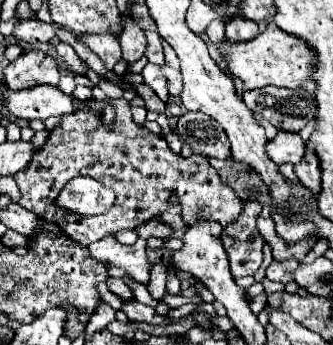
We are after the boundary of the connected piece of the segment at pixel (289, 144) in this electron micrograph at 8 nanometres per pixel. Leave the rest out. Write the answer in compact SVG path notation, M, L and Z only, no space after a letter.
M280 131L274 137L274 141L268 143L268 149L270 149L270 159L276 165L298 163L298 161L302 161L302 157L306 153L306 143L302 141L302 137L298 133Z

